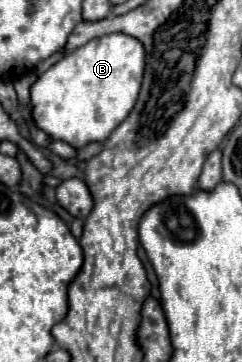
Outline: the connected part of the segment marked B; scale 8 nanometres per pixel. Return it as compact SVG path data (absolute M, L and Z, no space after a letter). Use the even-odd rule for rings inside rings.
M107 34L89 40L87 44L65 54L57 64L53 64L45 74L41 74L31 84L29 98L31 98L33 124L41 128L47 136L63 140L73 148L83 148L89 142L105 142L111 136L111 132L133 110L143 80L143 68L145 68L145 50L137 38L127 34Z

